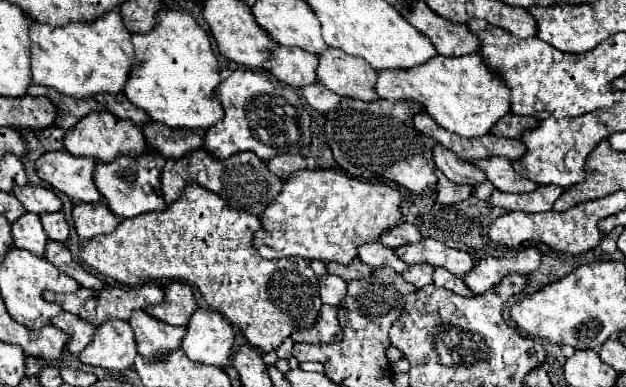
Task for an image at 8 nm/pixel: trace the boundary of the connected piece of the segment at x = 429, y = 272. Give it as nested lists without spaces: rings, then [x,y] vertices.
[[[410,266],[404,272],[404,280],[414,284],[416,288],[422,288],[426,284],[432,284],[432,276],[434,276],[434,268],[432,266]]]

